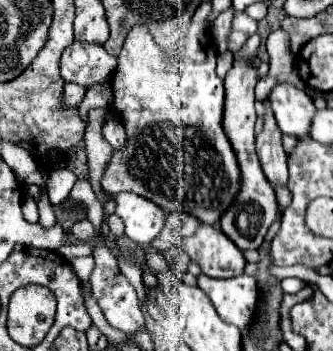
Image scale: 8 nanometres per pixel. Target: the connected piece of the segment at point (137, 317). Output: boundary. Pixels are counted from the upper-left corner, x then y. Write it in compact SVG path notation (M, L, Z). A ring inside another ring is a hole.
M96 247L94 253L92 253L92 257L94 257L94 261L96 261L96 267L94 267L92 275L90 275L92 295L94 295L94 299L98 301L98 305L100 305L102 313L104 313L106 321L108 321L112 327L116 327L116 329L120 329L120 331L124 331L124 333L136 333L136 331L144 329L144 325L146 325L146 323L144 323L144 311L142 311L140 303L138 303L136 289L134 289L132 283L122 275L122 271L120 271L120 267L118 267L118 259L116 259L116 257L110 253L110 249L106 249L106 247Z

